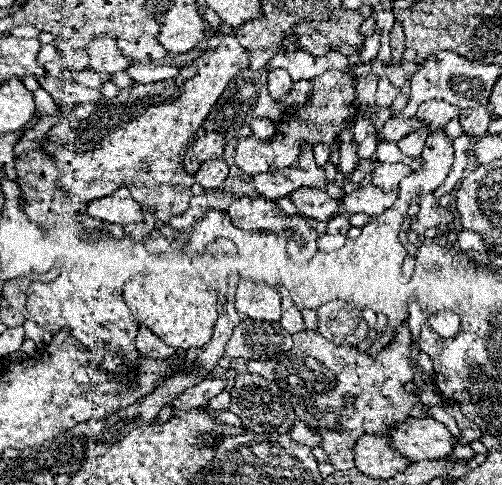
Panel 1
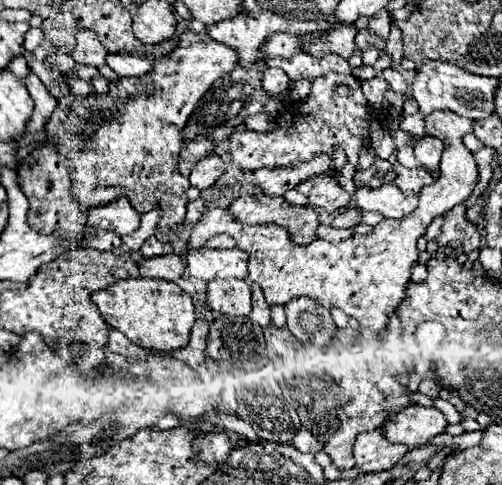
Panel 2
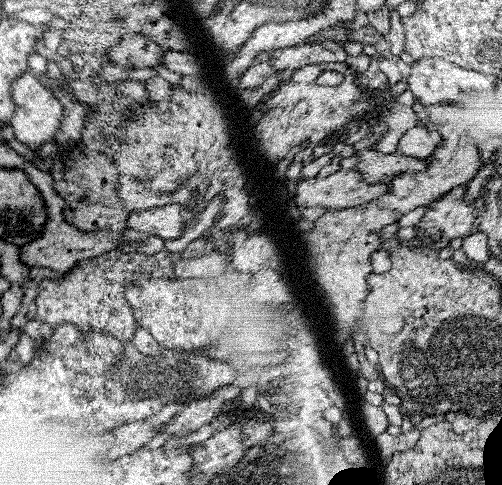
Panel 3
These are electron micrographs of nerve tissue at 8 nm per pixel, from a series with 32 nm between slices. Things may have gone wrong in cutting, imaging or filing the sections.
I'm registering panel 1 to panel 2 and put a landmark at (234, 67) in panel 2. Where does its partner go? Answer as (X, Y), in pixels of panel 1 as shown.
(249, 66)

